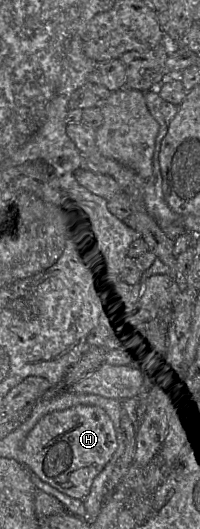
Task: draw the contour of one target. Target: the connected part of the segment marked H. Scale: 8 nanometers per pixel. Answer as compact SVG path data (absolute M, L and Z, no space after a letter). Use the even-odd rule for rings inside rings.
M81 404L41 418L23 442L21 464L26 465L40 480L61 493L83 500L90 493L93 480L110 461L117 448L117 433L107 413L100 407Z

